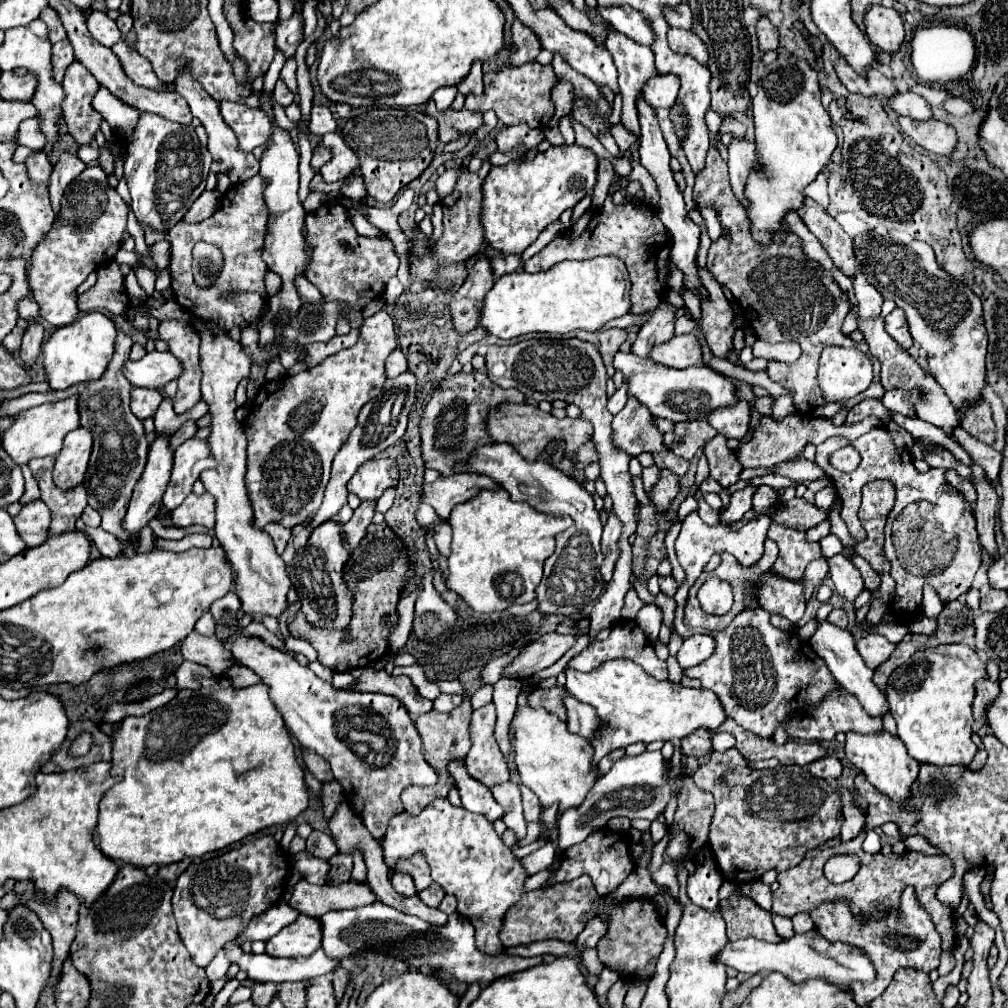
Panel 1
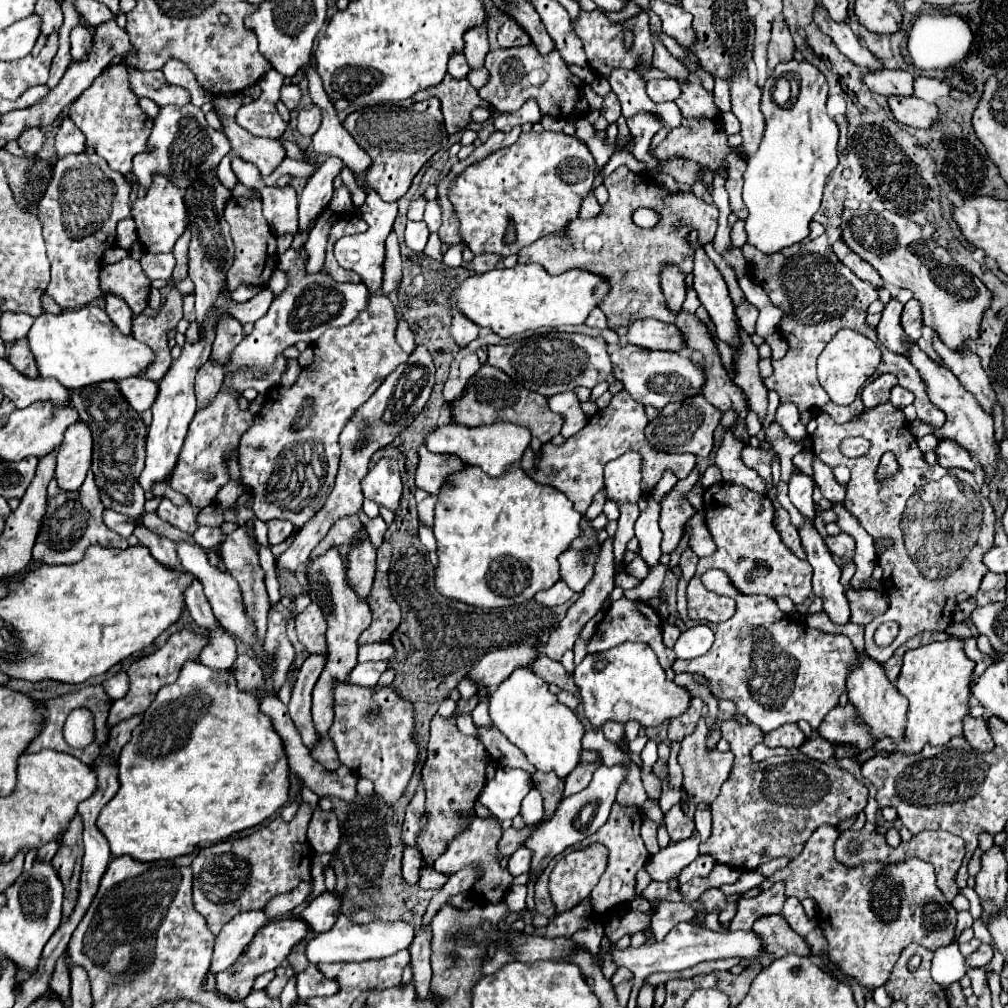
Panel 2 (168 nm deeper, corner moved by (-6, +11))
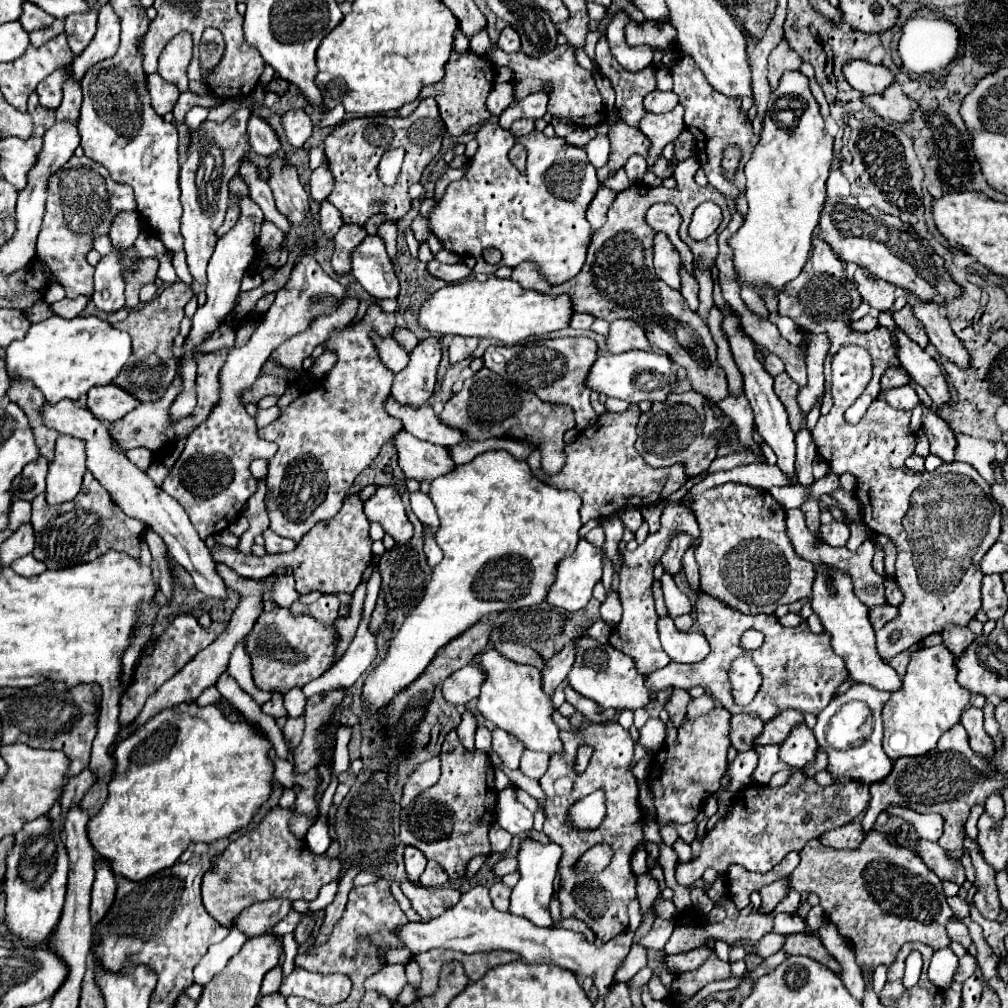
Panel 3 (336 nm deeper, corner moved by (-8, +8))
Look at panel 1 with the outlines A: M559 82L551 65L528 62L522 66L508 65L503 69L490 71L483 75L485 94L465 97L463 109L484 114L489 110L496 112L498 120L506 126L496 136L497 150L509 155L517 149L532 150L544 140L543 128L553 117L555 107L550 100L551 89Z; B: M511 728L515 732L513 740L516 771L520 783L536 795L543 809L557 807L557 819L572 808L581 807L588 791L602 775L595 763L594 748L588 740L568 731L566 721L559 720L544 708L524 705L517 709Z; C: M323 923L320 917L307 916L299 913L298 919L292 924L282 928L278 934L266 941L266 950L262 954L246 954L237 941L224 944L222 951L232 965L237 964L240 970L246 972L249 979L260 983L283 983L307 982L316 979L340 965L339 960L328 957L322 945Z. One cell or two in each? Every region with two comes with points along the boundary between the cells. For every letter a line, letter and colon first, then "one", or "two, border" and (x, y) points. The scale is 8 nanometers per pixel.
A: two, border (506, 127), (524, 122), (530, 127), (542, 129)
B: one
C: two, border (320, 948), (306, 957), (281, 957), (264, 953)

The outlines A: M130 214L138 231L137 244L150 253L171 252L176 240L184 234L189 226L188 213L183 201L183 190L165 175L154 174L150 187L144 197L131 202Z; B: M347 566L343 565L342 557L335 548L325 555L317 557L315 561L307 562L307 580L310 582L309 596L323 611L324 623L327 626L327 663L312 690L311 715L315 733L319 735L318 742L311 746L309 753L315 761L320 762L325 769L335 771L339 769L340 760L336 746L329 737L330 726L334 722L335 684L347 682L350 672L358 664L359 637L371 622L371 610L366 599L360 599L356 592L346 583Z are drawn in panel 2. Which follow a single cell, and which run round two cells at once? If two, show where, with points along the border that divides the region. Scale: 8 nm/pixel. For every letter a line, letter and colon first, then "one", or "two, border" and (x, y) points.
A: one
B: one

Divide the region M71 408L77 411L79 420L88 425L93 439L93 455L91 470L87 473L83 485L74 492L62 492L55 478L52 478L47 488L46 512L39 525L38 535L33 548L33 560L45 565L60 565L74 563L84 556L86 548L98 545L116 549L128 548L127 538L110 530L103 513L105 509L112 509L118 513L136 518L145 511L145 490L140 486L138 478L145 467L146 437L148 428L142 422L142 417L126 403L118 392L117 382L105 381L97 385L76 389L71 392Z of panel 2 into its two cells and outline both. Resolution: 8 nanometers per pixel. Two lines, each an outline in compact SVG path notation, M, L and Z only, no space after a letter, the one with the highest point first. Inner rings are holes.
M105 381L97 385L76 389L71 392L71 408L77 411L79 420L88 425L93 439L93 455L91 473L94 474L96 486L105 509L136 518L145 511L145 490L140 486L138 478L145 467L146 437L148 428L142 422L142 417L126 403L118 392L117 382Z
M89 471L83 485L74 492L62 492L55 478L52 478L47 488L46 512L39 525L38 535L33 548L33 560L45 565L60 565L74 563L84 556L86 548L98 545L116 549L128 548L127 538L110 530L103 513L105 512L94 474Z

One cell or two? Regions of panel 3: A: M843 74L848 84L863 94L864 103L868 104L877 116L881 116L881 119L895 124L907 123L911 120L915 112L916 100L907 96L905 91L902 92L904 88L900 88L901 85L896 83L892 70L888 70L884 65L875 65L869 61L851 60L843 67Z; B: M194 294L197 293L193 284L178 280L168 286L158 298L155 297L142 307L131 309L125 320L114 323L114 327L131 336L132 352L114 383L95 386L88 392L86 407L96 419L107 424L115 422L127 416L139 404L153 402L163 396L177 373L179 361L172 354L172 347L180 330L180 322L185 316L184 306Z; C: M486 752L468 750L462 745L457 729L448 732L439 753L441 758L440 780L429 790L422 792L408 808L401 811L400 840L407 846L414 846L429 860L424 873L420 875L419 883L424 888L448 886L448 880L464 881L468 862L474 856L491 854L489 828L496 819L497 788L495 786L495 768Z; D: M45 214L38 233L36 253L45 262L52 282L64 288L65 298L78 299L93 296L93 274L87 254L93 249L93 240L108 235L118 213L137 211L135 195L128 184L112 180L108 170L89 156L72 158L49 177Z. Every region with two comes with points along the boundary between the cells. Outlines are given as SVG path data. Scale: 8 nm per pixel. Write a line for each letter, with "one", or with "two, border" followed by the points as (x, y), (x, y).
A: two, border (895, 83), (890, 84), (882, 92), (863, 95)
B: two, border (113, 383), (129, 391), (141, 402)
C: two, border (429, 861), (434, 860), (449, 878)
D: one

